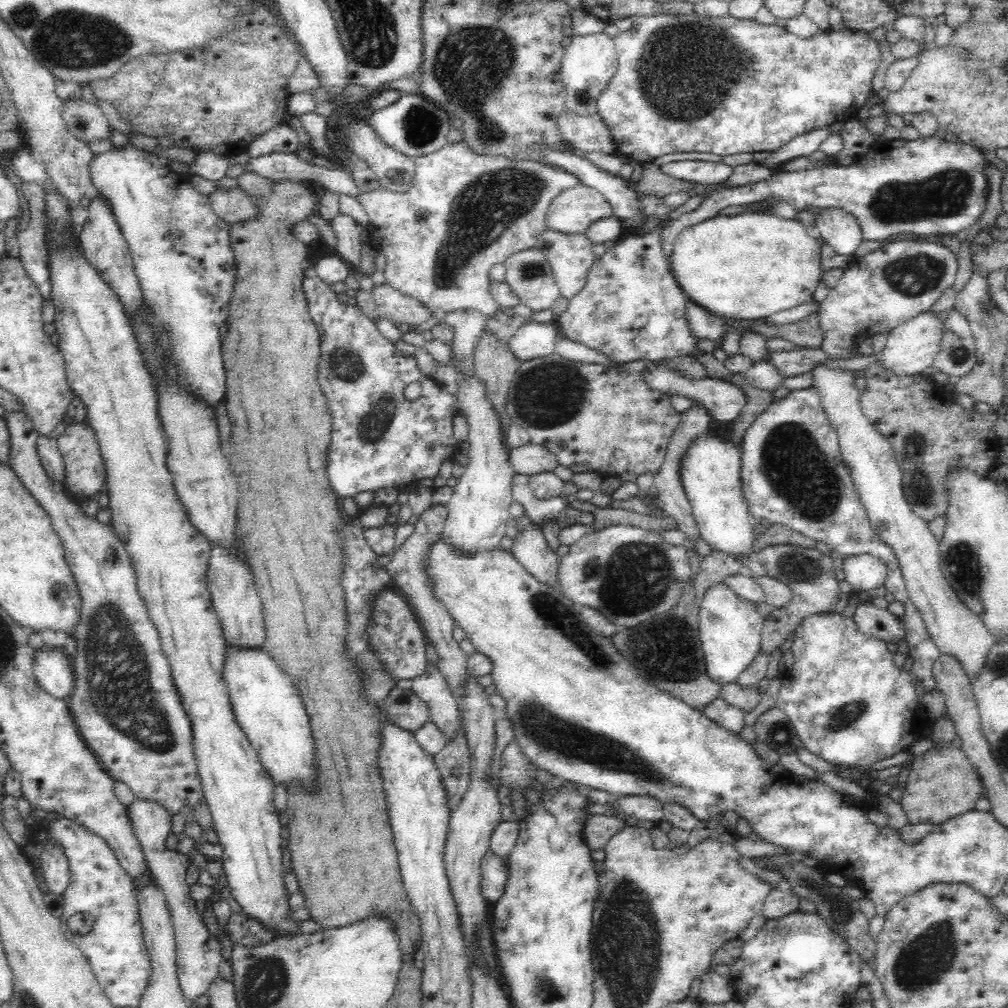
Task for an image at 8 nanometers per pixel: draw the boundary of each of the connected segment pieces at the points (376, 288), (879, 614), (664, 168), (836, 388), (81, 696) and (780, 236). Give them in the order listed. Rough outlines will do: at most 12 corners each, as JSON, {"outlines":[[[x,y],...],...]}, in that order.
{"outlines":[[[386,279],[370,296],[379,316],[414,326],[431,313]],[[872,602],[858,604],[851,618],[866,634],[897,642],[901,621]],[[720,161],[661,162],[668,176],[701,185],[726,180],[732,166]],[[856,372],[808,373],[872,530],[939,651],[971,678],[995,640],[941,571]],[[5,408],[8,464],[80,596],[71,711],[134,795],[203,796],[192,732],[122,542]],[[771,211],[673,242],[671,273],[723,319],[808,301],[816,235]]]}

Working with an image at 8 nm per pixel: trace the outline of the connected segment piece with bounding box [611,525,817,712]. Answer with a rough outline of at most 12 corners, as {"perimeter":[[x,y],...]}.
{"perimeter":[[784,526],[747,551],[712,548],[669,610],[611,636],[649,684],[702,712],[708,676],[699,612],[710,588],[772,544],[816,548]]}

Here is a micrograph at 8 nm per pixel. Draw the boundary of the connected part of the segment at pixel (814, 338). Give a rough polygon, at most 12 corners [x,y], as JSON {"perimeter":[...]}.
{"perimeter":[[818,309],[782,326],[758,324],[766,338],[797,346],[822,347],[828,331]]}

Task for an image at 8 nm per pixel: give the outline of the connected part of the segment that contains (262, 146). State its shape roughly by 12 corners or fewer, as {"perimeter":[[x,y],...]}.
{"perimeter":[[278,124],[258,135],[248,156],[292,152],[300,145],[292,127]]}

